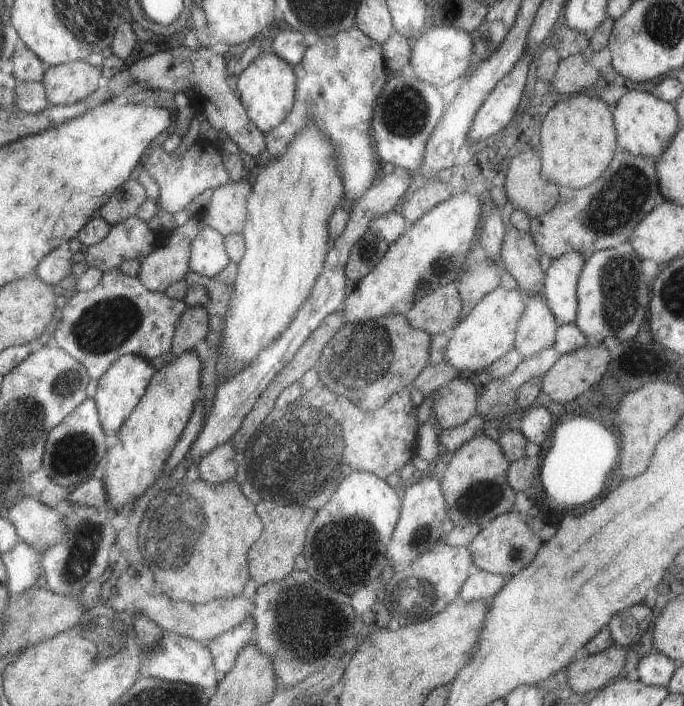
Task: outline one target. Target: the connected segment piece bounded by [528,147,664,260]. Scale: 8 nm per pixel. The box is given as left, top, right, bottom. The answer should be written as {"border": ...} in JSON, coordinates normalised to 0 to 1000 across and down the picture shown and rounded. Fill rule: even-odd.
{"border":[[[902,208],[892,238],[871,258],[848,269],[817,263],[813,292],[778,309],[772,329],[789,358],[797,357],[807,368],[833,356],[849,357],[860,365],[865,358],[915,343],[927,320],[933,320],[956,292],[968,289],[971,283],[961,261],[958,224],[921,218]]]}

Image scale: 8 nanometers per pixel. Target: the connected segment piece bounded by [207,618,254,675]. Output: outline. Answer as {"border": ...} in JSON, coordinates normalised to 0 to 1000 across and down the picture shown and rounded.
{"border":[[[360,875],[354,884],[336,890],[327,898],[316,901],[303,912],[314,949],[333,955],[342,946],[348,924],[370,909],[370,875]]]}

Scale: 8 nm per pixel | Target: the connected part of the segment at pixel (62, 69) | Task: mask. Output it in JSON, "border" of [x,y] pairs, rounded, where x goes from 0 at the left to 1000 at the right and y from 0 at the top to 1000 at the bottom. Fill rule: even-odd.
{"border":[[[126,85],[73,92],[60,116],[72,149],[96,150],[126,139],[146,123],[149,96]]]}

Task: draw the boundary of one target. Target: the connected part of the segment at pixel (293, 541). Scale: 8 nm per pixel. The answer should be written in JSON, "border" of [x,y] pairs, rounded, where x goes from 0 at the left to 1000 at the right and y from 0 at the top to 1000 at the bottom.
{"border":[[[380,711],[374,714],[374,725],[386,742],[383,759],[371,768],[371,773],[363,782],[363,802],[365,802],[365,819],[380,824],[380,829],[390,827],[395,822],[412,822],[418,819],[427,805],[430,793],[444,776],[447,768],[447,751],[453,739],[459,737],[459,722],[444,720],[439,714],[404,714],[404,711]]]}

